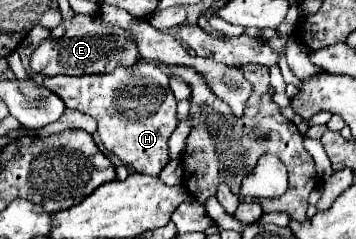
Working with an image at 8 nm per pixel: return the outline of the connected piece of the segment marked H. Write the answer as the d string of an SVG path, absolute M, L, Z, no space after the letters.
M146 60L130 68L118 68L108 74L82 74L82 76L52 76L44 78L44 88L58 94L66 108L78 110L92 116L98 122L98 136L108 152L118 156L124 164L132 164L136 172L158 176L158 172L168 164L168 138L176 128L176 98L168 84L168 74L156 64Z

